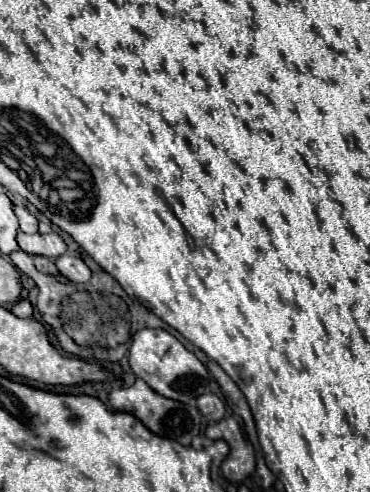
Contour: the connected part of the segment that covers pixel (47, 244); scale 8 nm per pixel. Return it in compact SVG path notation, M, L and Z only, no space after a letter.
M19 231L17 235L17 241L19 241L19 247L27 253L37 253L37 255L45 255L45 257L59 257L67 251L63 239L55 233L49 233L49 235L41 235L41 233L23 233Z

